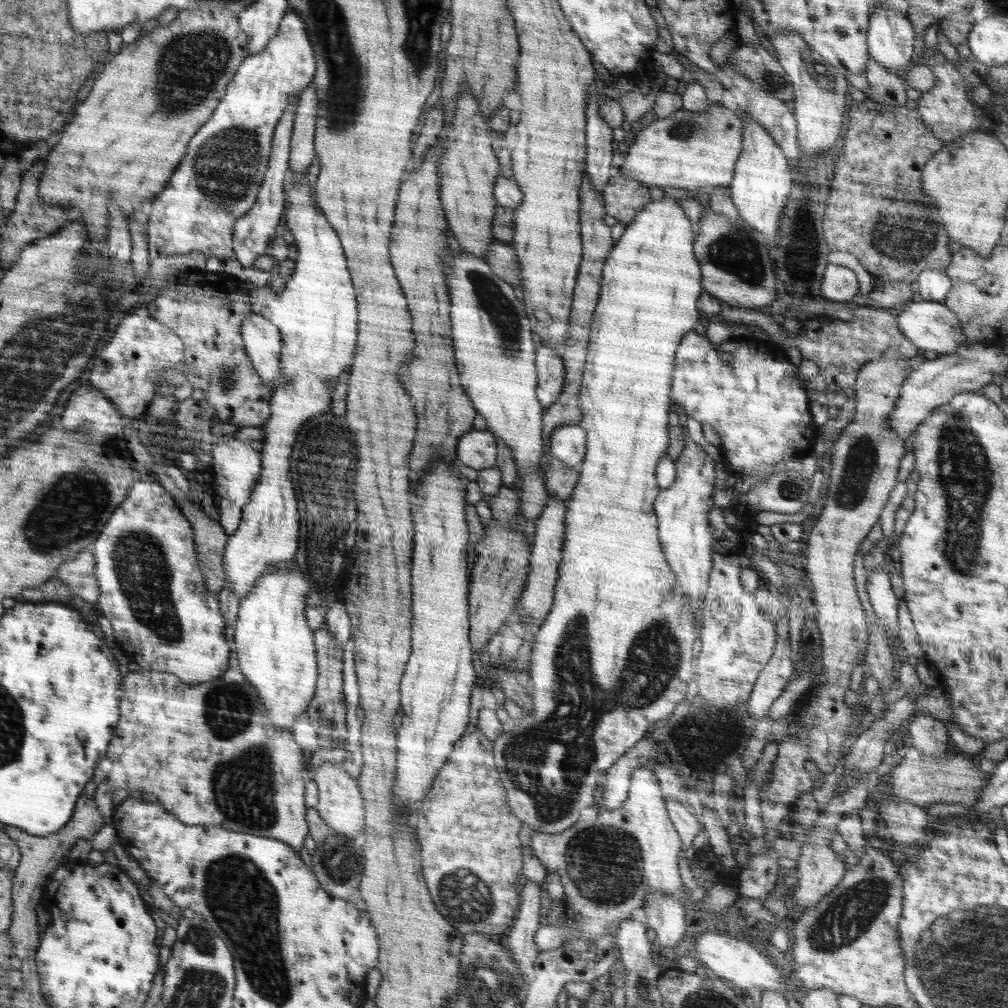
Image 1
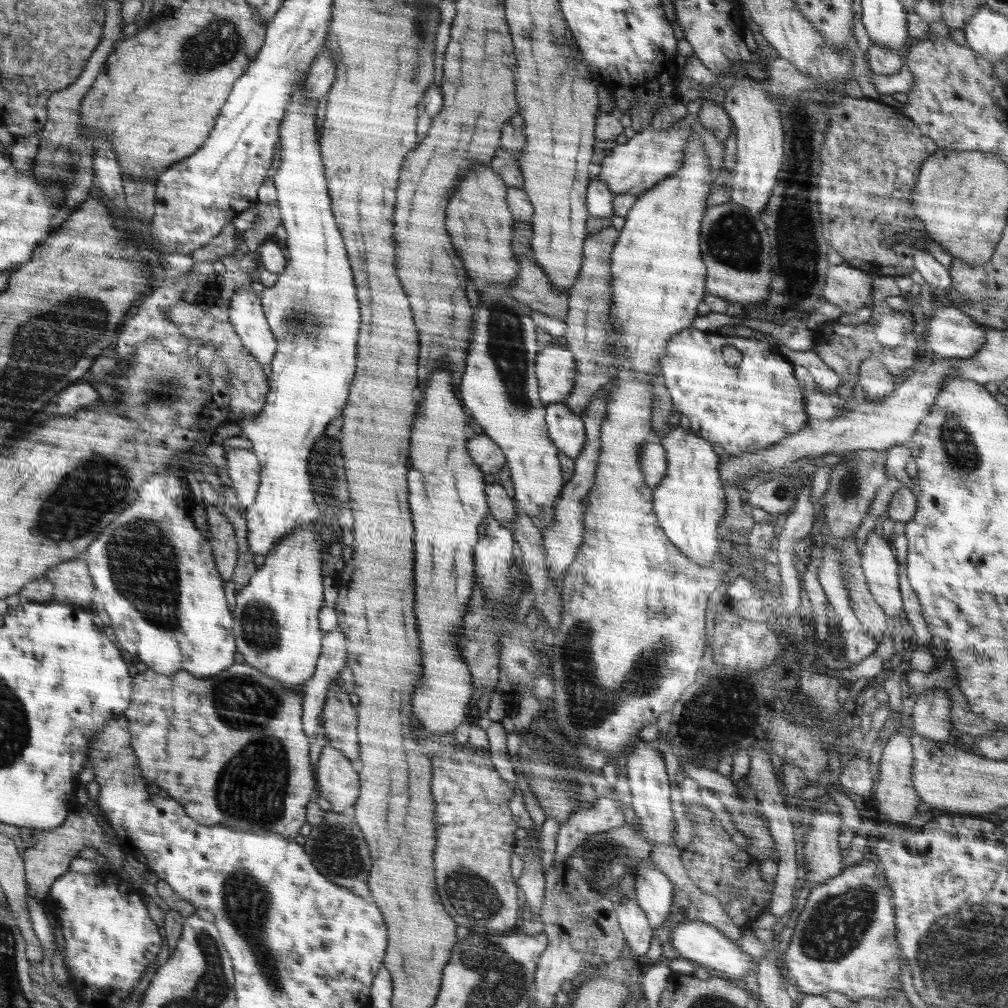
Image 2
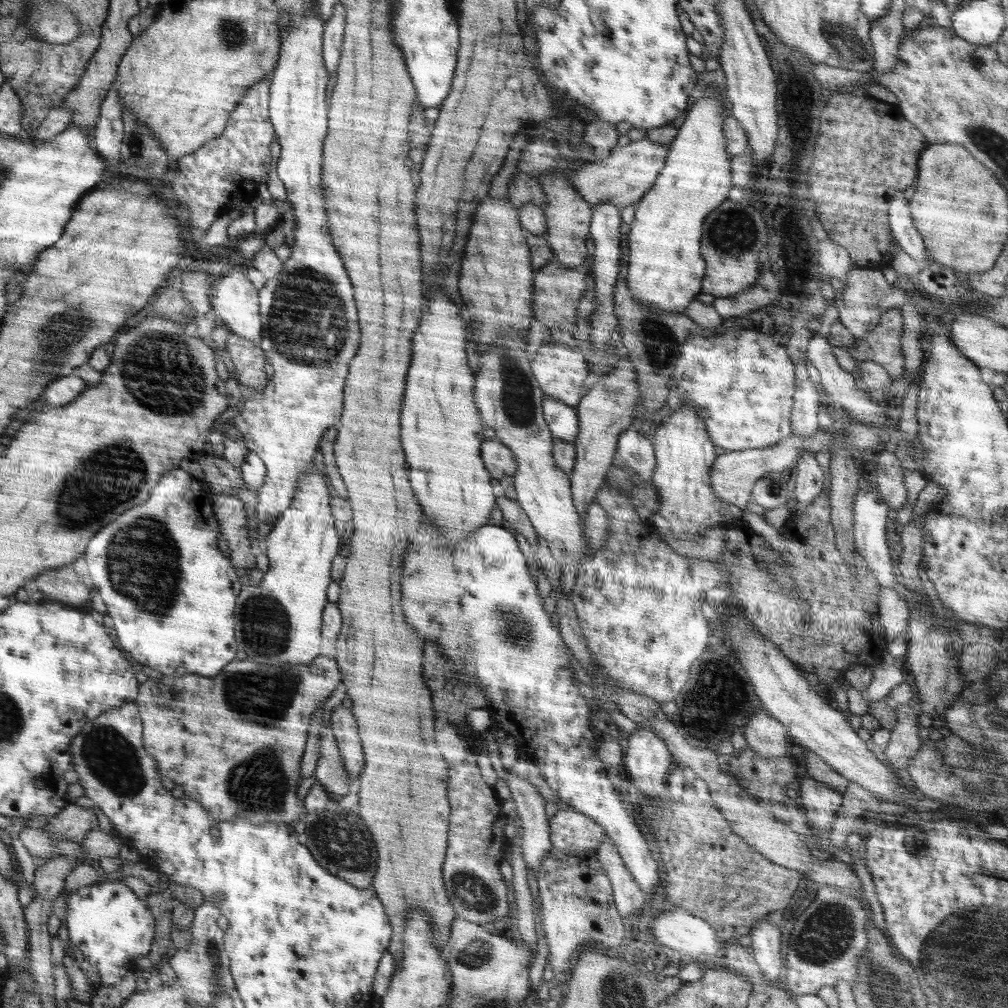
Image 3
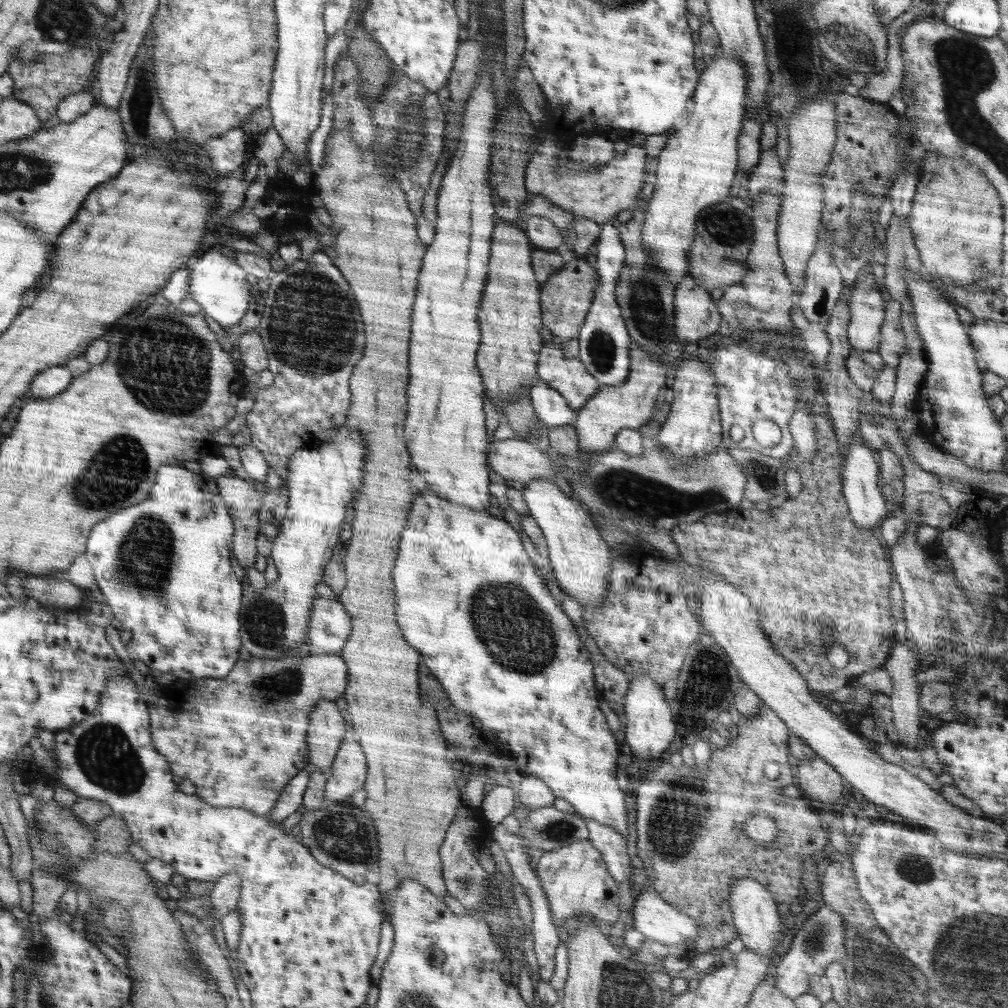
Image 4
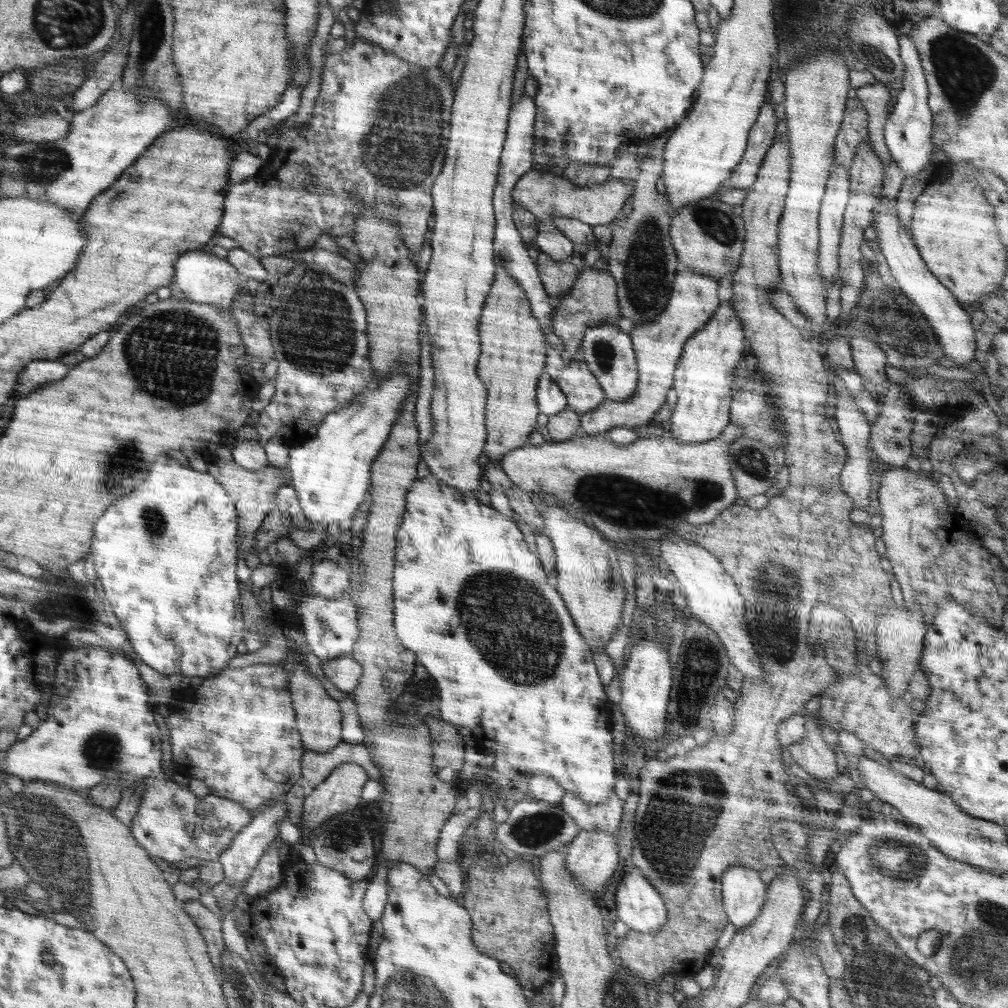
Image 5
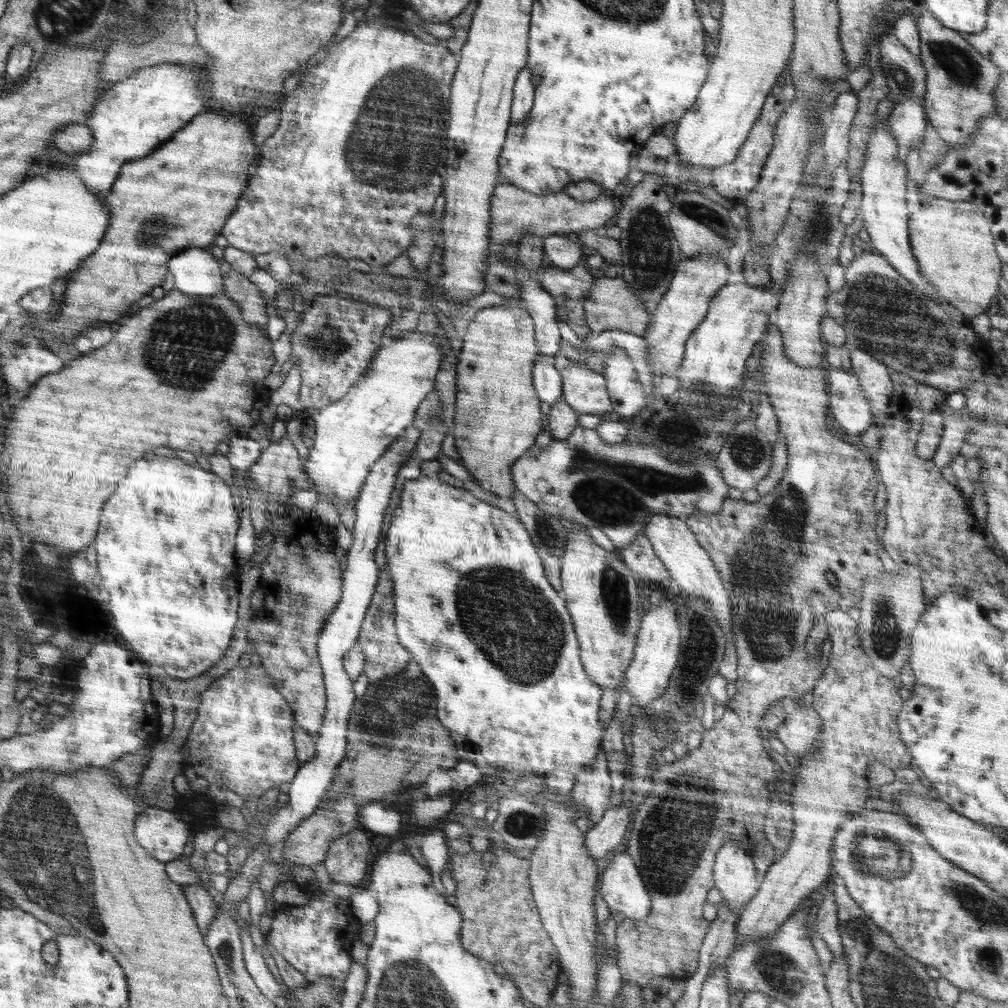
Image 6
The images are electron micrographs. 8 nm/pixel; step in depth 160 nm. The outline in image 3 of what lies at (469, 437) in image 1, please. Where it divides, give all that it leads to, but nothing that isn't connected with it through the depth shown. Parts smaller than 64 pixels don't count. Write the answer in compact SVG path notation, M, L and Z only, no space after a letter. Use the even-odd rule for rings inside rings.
M486 439L486 442L481 444L481 456L484 458L485 467L496 480L516 474L517 459L502 441Z

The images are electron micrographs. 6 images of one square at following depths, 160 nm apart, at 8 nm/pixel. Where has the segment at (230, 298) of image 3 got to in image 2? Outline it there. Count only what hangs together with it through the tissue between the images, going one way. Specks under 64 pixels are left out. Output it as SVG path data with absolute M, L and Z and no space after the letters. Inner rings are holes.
M250 284L237 287L231 296L231 303L228 307L230 313L229 321L236 329L238 336L241 337L242 344L257 357L257 361L262 366L266 366L266 364L272 362L273 356L277 352L277 339L270 329L264 306L260 304L260 301L261 297L252 292Z

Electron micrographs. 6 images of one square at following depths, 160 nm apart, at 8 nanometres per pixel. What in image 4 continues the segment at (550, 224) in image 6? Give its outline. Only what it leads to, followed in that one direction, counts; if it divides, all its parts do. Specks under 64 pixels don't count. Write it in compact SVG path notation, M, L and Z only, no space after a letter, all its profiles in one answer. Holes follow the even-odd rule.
M538 132L536 134L535 152L530 157L525 170L525 189L529 196L539 194L545 196L549 202L566 209L575 216L588 218L599 225L616 218L620 210L631 209L639 192L646 183L646 159L644 148L646 136L644 133L636 134L629 140L628 150L624 156L613 158L602 168L581 165L569 162L563 153L568 149L568 143L560 140L556 134Z

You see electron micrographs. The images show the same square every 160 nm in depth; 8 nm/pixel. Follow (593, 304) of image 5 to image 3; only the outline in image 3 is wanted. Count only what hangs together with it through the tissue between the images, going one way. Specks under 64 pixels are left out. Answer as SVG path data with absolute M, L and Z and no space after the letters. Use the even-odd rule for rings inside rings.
M553 260L538 271L533 288L534 310L538 321L550 330L559 328L572 334L576 325L578 302L586 293L586 270L587 264L568 270L568 268L560 268L558 262Z

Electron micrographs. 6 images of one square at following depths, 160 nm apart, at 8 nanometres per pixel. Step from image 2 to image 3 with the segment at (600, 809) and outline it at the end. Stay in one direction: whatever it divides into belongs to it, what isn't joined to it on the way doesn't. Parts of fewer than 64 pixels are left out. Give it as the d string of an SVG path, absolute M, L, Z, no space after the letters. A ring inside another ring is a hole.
M568 808L549 820L549 837L554 848L564 851L596 851L605 830L590 817Z

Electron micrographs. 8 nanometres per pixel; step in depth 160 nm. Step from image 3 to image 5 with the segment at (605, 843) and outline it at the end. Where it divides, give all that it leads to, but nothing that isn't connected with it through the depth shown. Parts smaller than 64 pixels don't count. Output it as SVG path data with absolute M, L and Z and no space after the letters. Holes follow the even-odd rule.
M565 792L561 807L584 831L608 831L616 835L622 820L623 803L615 792L602 804L584 804L578 795Z

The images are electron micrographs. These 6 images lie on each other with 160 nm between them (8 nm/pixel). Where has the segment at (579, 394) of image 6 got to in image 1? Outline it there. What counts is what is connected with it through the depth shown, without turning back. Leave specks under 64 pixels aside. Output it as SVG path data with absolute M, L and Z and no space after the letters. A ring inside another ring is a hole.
M541 346L537 350L537 397L548 408L560 397L564 385L565 366L562 355Z

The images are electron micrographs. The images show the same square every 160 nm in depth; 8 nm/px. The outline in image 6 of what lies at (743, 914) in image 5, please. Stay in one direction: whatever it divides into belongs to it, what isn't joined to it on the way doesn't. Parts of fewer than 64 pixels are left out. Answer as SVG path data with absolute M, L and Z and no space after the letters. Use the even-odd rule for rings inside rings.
M733 840L726 841L717 851L713 867L715 887L720 891L722 898L729 902L730 908L741 914L743 908L756 894L760 882L756 880L756 867L750 853L746 852Z

